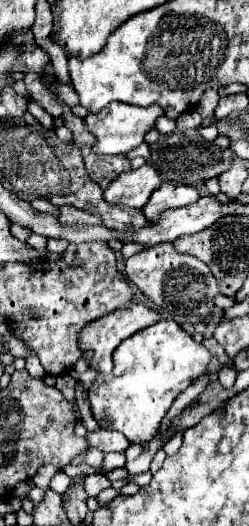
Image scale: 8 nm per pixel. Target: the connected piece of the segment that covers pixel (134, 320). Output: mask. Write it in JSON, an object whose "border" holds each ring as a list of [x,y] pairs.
{"border":[[[135,301],[135,303],[133,303],[133,309],[109,313],[109,315],[105,315],[105,317],[99,317],[99,319],[91,321],[89,325],[85,325],[85,329],[81,329],[81,333],[79,333],[79,349],[81,349],[83,357],[85,357],[85,353],[89,353],[89,351],[93,353],[93,355],[89,357],[89,367],[91,367],[91,369],[95,369],[97,373],[109,373],[109,371],[113,369],[111,355],[113,355],[113,351],[117,349],[117,345],[119,345],[123,339],[127,339],[129,335],[133,335],[133,333],[137,333],[137,331],[141,331],[141,329],[157,323],[159,319],[161,319],[159,313],[155,313],[155,311],[151,311],[151,309],[147,309],[145,305],[141,305],[141,303]]]}

